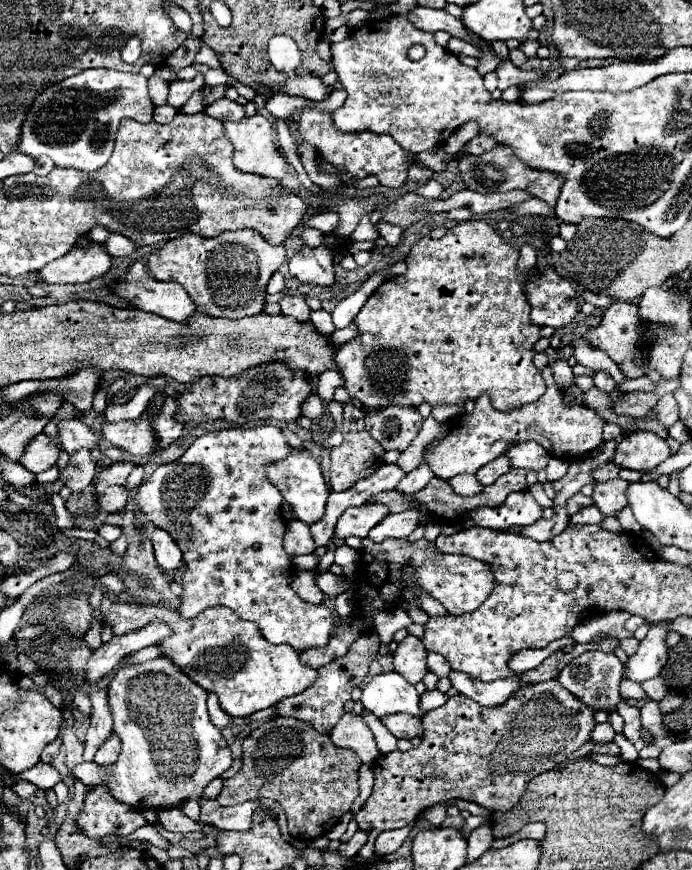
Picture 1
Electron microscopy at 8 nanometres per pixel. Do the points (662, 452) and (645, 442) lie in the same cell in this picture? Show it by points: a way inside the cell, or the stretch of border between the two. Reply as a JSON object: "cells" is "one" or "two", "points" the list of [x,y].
{"cells":"one","points":[[655,445]]}

